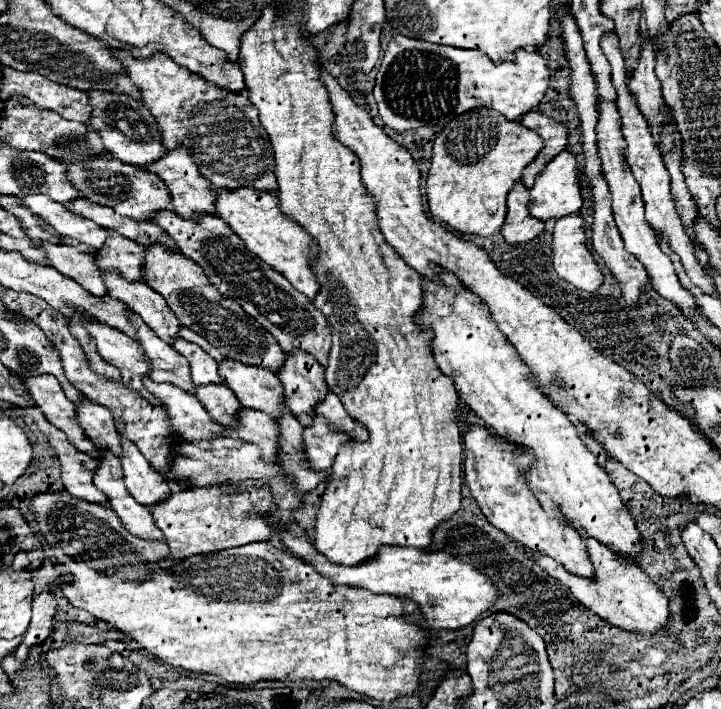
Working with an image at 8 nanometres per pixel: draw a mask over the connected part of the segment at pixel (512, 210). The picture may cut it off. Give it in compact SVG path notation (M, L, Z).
M517 182L507 198L507 218L503 224L503 236L509 244L529 242L545 230L545 222L529 214L529 190Z

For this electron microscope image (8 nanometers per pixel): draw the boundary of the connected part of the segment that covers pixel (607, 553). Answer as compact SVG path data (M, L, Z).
M585 538L585 544L589 548L591 562L595 566L595 580L575 576L567 572L561 564L553 562L549 556L529 552L529 556L541 564L541 568L557 578L561 584L565 584L573 596L591 612L595 612L599 618L603 618L607 624L613 624L617 628L623 628L627 632L637 632L637 634L655 634L659 628L667 628L669 624L669 598L653 584L653 580L633 562L617 558L617 554L603 544L599 544L593 538Z

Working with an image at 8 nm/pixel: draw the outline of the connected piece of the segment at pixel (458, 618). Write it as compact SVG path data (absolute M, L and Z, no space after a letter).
M291 524L289 532L281 532L281 528L277 526L275 532L279 534L279 540L287 552L299 556L301 560L317 568L331 582L347 584L353 588L365 588L373 594L397 594L401 598L415 600L421 610L421 616L415 616L415 620L435 630L461 630L473 624L479 618L479 614L487 612L499 598L499 590L491 578L485 578L485 574L481 574L477 568L461 562L459 558L453 558L447 552L425 552L417 548L383 546L377 558L371 558L365 564L339 566L327 562L325 556L315 550L315 546L307 540L305 532L297 524Z

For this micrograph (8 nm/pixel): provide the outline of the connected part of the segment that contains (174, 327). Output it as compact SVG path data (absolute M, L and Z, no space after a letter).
M103 272L109 296L123 300L133 312L137 312L161 340L173 342L179 336L181 324L171 308L165 304L161 294L149 288L145 282L127 282L115 272Z

